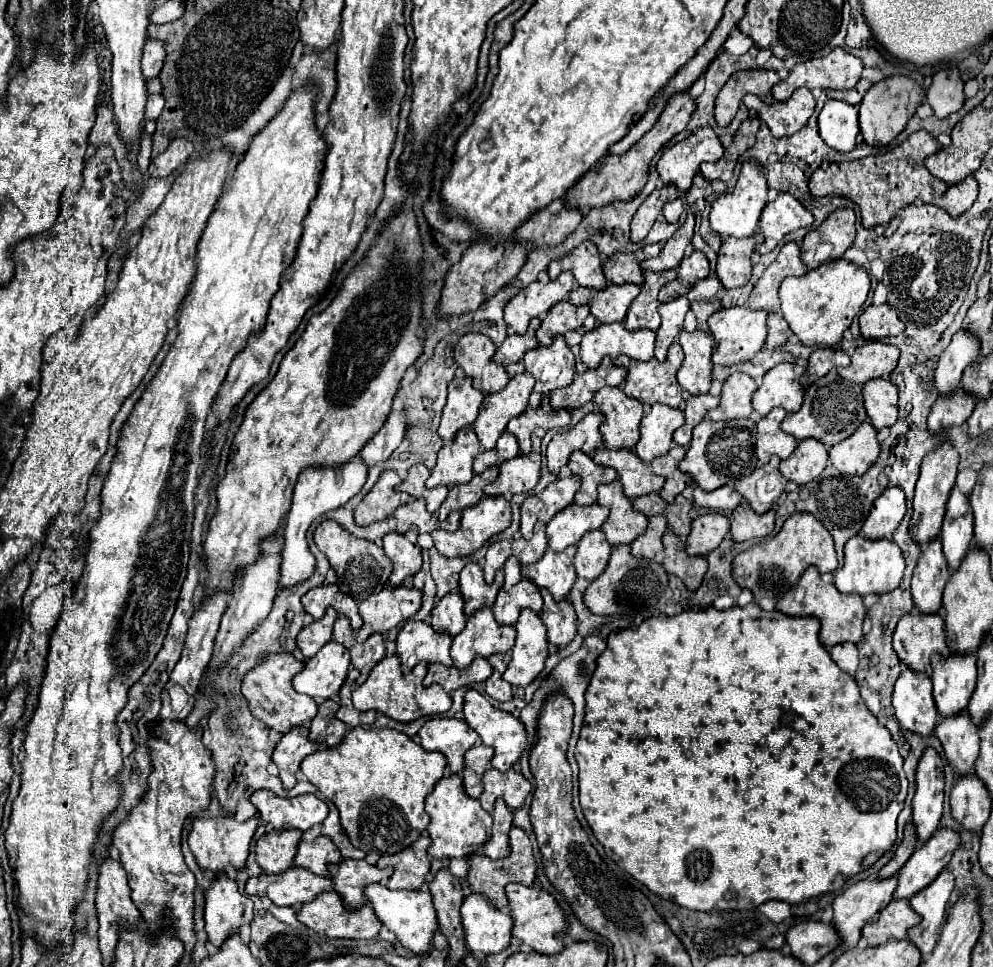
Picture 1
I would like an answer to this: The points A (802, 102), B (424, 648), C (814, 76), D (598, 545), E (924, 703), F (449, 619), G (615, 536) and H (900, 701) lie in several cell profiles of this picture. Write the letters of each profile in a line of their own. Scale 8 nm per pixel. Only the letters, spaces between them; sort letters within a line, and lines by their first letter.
A
B
C
D
E H
F
G

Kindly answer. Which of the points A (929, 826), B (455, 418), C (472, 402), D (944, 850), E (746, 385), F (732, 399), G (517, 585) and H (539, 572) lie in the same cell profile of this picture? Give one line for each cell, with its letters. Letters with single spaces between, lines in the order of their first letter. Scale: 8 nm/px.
A
B C
D
E F
G
H

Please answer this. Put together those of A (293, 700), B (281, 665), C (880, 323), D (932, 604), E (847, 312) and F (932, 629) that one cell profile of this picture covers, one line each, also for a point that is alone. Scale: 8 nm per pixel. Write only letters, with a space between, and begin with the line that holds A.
A B
C
D
E
F

